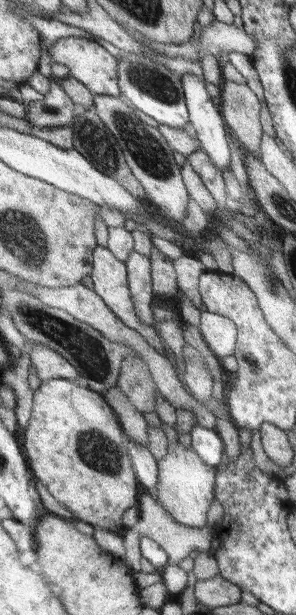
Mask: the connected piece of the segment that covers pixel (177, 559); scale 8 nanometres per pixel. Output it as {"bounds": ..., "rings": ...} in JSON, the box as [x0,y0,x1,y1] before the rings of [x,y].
{"bounds":[123,489,214,572],"rings":[[[146,489],[139,499],[138,507],[141,508],[141,521],[125,531],[123,534],[124,542],[127,550],[126,565],[133,572],[141,572],[141,557],[142,549],[140,540],[143,537],[149,537],[155,540],[167,553],[170,558],[170,565],[181,565],[183,559],[188,559],[191,555],[191,551],[195,549],[199,551],[213,550],[211,541],[213,541],[214,527],[203,527],[203,529],[193,529],[193,527],[187,527],[178,523],[178,521],[171,515],[167,508],[163,507],[163,504],[159,503],[157,494],[153,490]]]}

